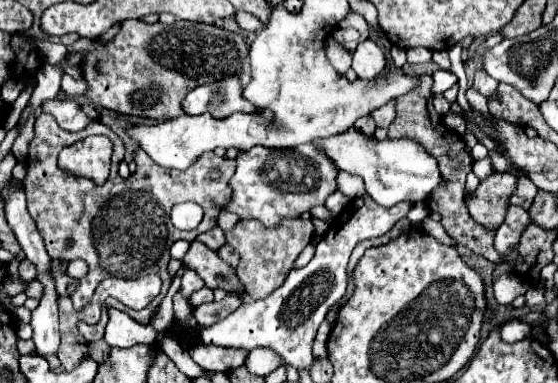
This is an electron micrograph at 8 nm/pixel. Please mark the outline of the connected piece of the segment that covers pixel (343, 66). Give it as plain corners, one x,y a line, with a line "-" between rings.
327,39
327,55
329,55
329,61
335,67
335,71
339,71
341,75
347,75
347,71
351,69
351,55
345,49
337,47
333,43
333,39

